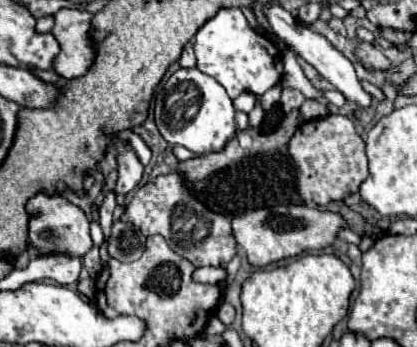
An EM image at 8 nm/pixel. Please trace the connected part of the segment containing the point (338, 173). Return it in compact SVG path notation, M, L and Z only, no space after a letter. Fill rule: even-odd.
M328 114L316 120L304 120L300 130L288 142L288 154L296 164L298 198L304 204L326 206L334 200L344 200L358 192L364 178L368 178L368 160L364 142L358 136L354 122L342 114Z

